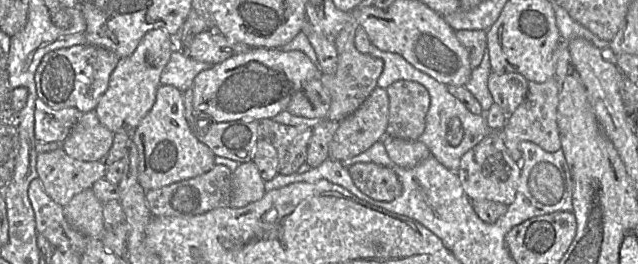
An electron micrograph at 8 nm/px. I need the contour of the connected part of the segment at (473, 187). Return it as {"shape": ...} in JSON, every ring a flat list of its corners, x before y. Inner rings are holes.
{"shape":[[492,130,462,156,457,174,471,201,490,200,510,205,515,199,520,171,519,161,516,162,507,151,502,131]]}

